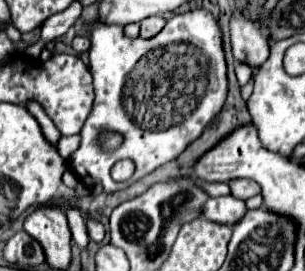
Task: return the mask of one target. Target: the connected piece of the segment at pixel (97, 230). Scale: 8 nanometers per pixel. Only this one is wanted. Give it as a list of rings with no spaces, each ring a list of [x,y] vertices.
[[[87,220],[87,232],[89,232],[89,238],[95,240],[95,242],[101,242],[103,236],[105,236],[103,224],[97,222],[97,220]]]

